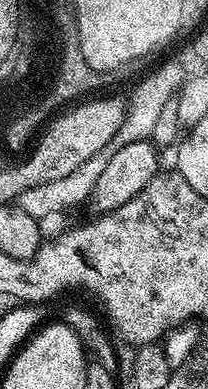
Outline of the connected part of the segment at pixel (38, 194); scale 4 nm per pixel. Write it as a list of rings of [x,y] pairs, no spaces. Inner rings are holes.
[[[168,61],[158,66],[135,87],[130,99],[127,98],[123,125],[120,131],[115,133],[114,139],[106,145],[104,152],[92,156],[90,160],[84,161],[76,169],[69,170],[68,176],[63,179],[56,179],[54,183],[39,184],[38,187],[27,188],[17,198],[16,204],[20,206],[22,211],[27,211],[30,215],[34,215],[36,220],[42,221],[45,220],[44,217],[70,209],[83,200],[85,202],[91,196],[99,176],[102,175],[108,162],[108,156],[115,153],[117,149],[126,147],[128,143],[145,141],[151,138],[163,105],[172,95],[179,93],[187,77],[187,71],[185,72],[176,61]]]

